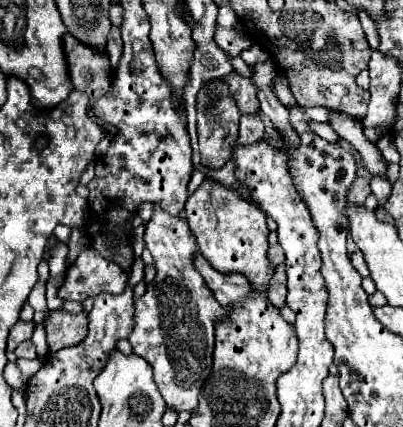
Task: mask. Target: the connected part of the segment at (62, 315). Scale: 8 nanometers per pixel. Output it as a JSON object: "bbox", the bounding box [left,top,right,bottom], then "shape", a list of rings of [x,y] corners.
{"bbox":[45,309,87,353],"shape":[[[63,309],[49,311],[45,319],[45,331],[47,331],[47,343],[49,351],[55,353],[63,347],[77,345],[87,335],[87,317],[85,313],[69,313]]]}

